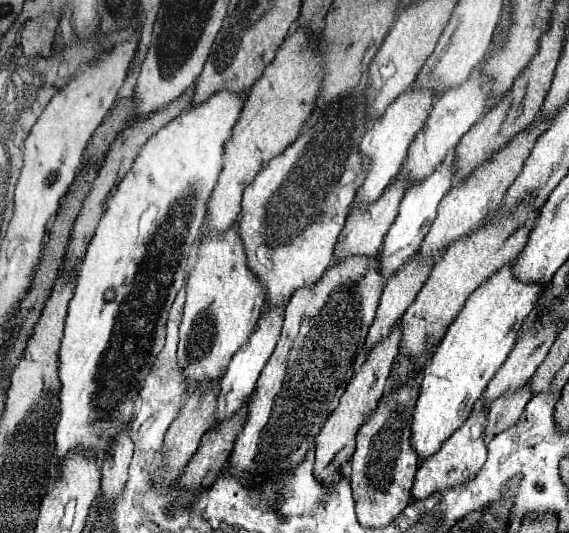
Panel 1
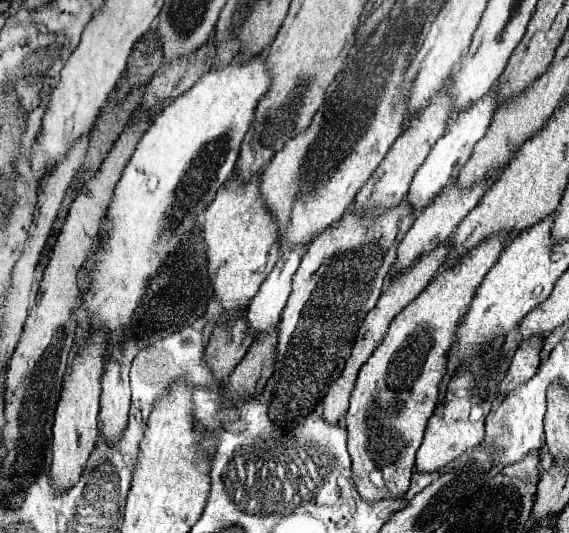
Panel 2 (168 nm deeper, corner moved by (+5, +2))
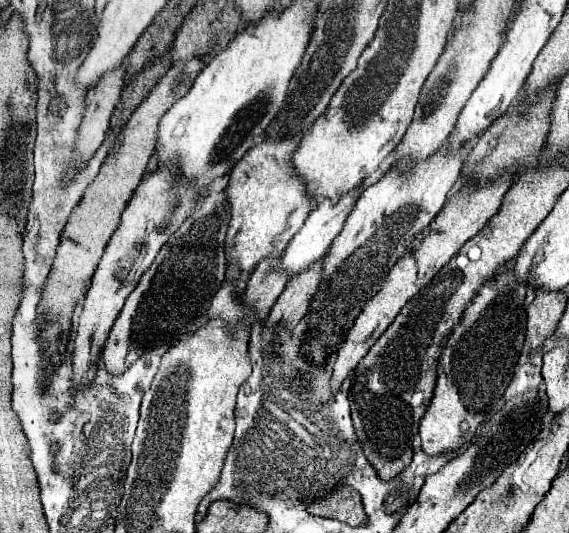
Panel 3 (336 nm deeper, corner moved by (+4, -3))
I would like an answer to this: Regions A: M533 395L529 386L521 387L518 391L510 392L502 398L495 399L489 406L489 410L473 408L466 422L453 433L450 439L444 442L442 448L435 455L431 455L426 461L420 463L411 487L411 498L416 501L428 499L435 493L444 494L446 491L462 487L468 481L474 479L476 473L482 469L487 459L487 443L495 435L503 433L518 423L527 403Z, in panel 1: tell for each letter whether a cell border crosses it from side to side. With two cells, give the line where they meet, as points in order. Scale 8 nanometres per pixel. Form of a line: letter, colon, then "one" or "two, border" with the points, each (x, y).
A: two, border (486, 411), (486, 421), (482, 432), (482, 438), (486, 444)

